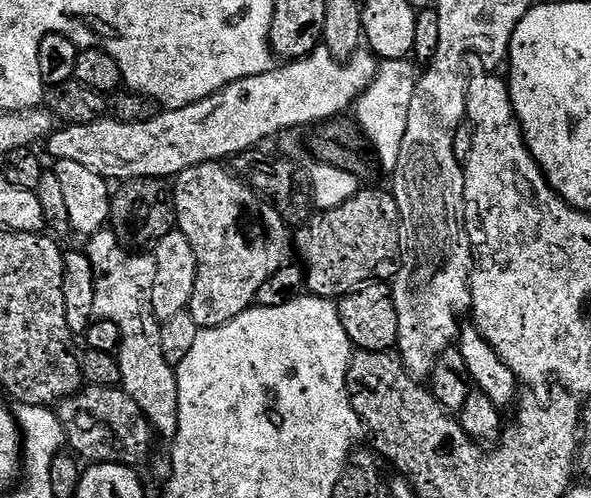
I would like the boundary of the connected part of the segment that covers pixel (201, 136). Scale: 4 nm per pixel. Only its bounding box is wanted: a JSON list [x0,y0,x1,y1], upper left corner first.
[47,47,378,183]

